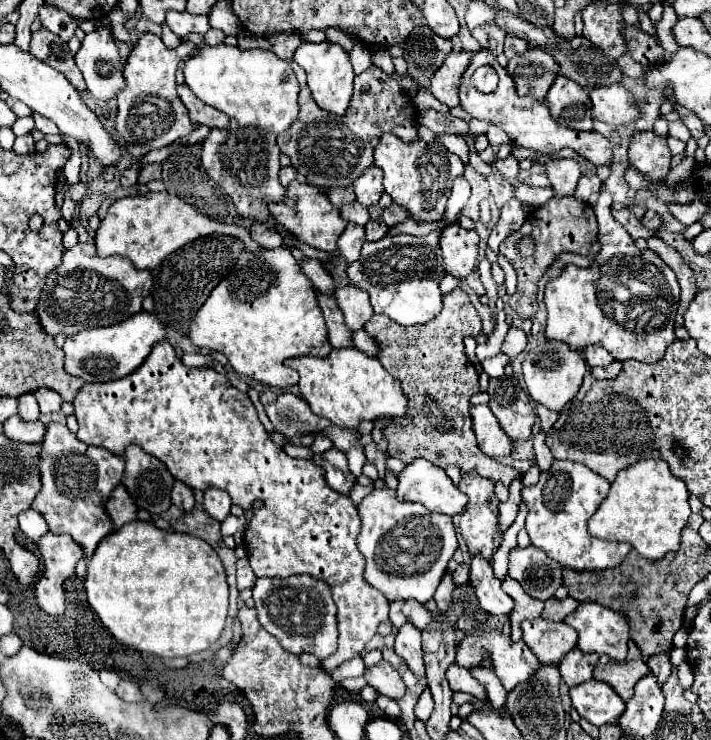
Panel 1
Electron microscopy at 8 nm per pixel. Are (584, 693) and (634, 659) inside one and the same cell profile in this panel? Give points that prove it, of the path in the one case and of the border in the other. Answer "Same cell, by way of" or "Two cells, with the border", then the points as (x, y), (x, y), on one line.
Two cells, with the border (593, 679), (609, 684), (626, 703)

